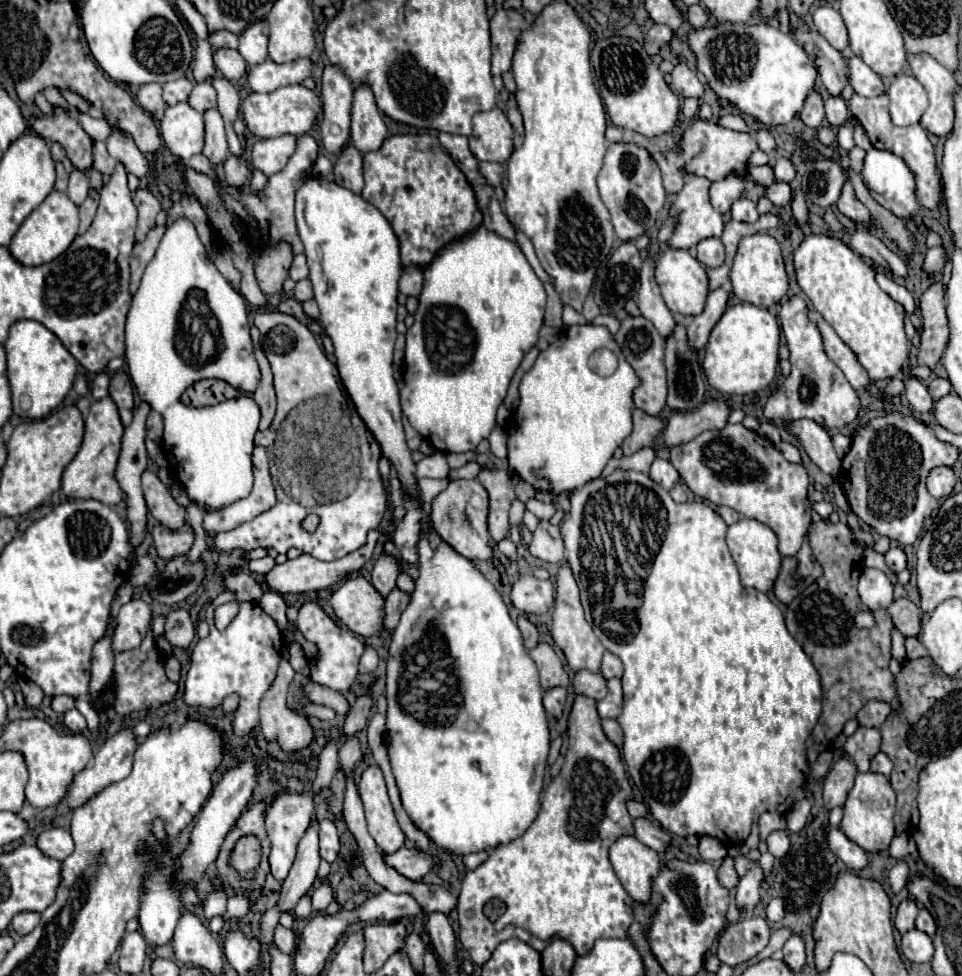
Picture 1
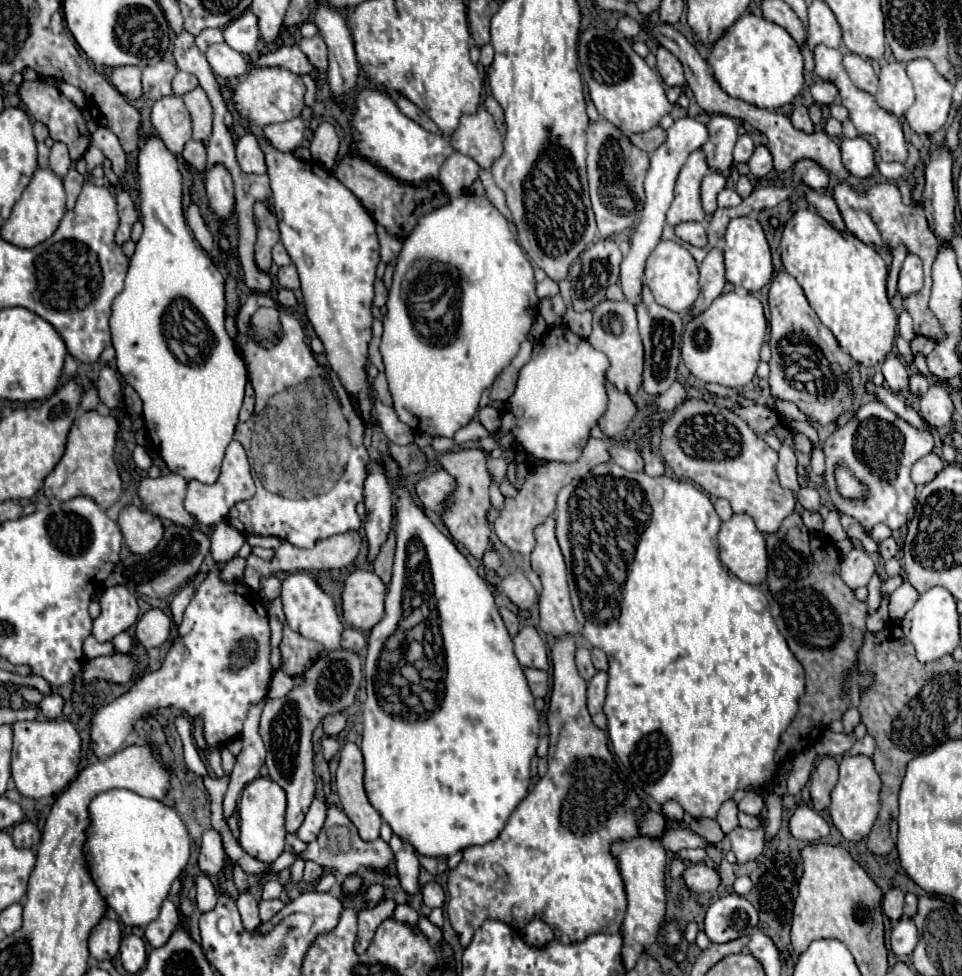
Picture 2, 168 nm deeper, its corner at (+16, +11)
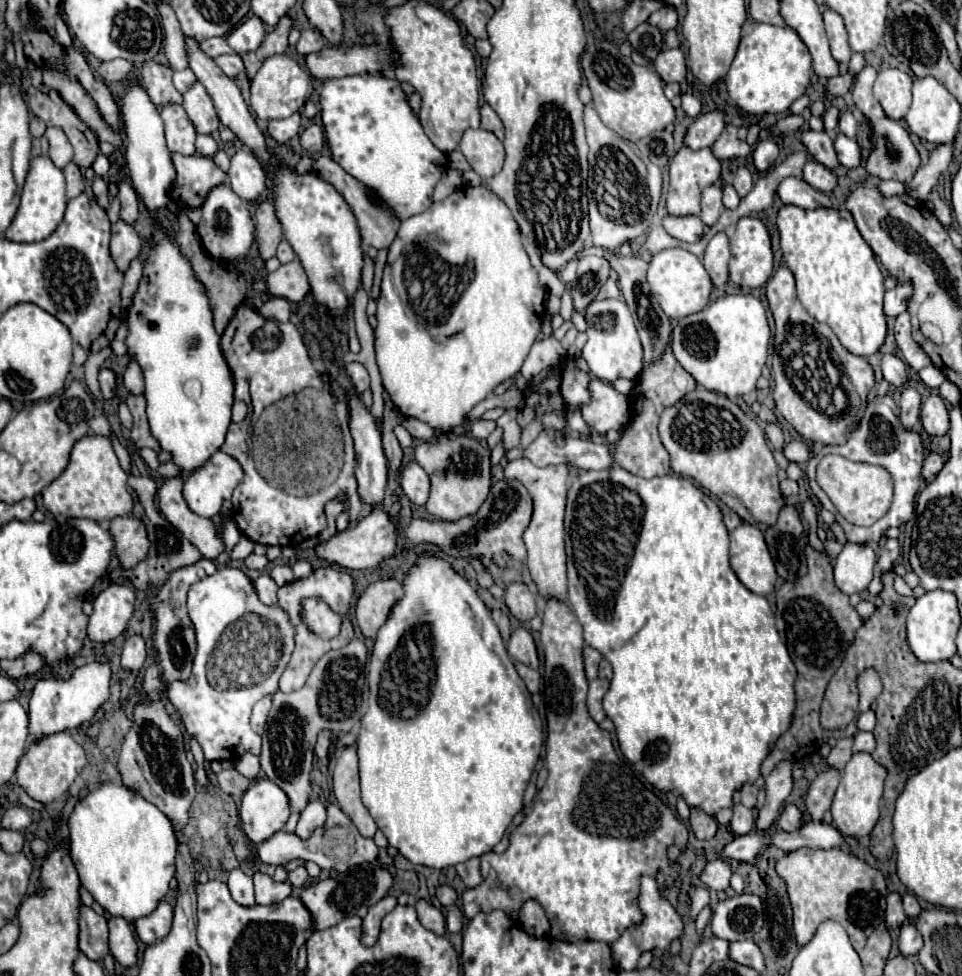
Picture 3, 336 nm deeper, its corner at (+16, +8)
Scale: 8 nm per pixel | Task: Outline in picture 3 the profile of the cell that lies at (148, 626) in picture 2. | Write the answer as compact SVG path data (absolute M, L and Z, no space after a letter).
M140 635L130 637L122 647L122 661L120 661L122 669L140 671L146 661L146 655L148 655L148 649L146 649L144 639Z

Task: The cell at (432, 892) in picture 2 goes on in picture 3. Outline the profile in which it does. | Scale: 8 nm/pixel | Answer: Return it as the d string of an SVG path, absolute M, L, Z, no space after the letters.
M442 885L442 887L436 891L436 899L438 899L444 907L448 907L448 905L456 903L458 893L456 893L456 891L454 891L454 887L450 887L450 885Z

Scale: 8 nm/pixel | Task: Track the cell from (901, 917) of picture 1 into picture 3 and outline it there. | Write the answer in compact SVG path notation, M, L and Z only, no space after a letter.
M888 893L886 897L886 927L896 929L906 921L904 909L902 909L902 899L898 893Z

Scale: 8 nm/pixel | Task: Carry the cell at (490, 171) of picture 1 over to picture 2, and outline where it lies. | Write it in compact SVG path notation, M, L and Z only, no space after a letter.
M454 152L448 156L448 160L440 168L440 184L444 184L444 190L450 198L458 198L470 190L470 186L480 178L480 166L460 152Z

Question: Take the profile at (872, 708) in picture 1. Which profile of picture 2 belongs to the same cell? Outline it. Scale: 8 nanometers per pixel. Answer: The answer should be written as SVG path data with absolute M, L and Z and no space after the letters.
M848 708L844 712L844 716L842 716L842 724L844 724L846 732L852 732L860 724L860 712L858 712L858 708Z

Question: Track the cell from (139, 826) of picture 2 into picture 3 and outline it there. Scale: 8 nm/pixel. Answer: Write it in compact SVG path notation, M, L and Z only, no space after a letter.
M102 783L82 797L70 817L70 857L82 885L110 915L136 921L150 915L174 877L176 835L168 817L124 785Z

